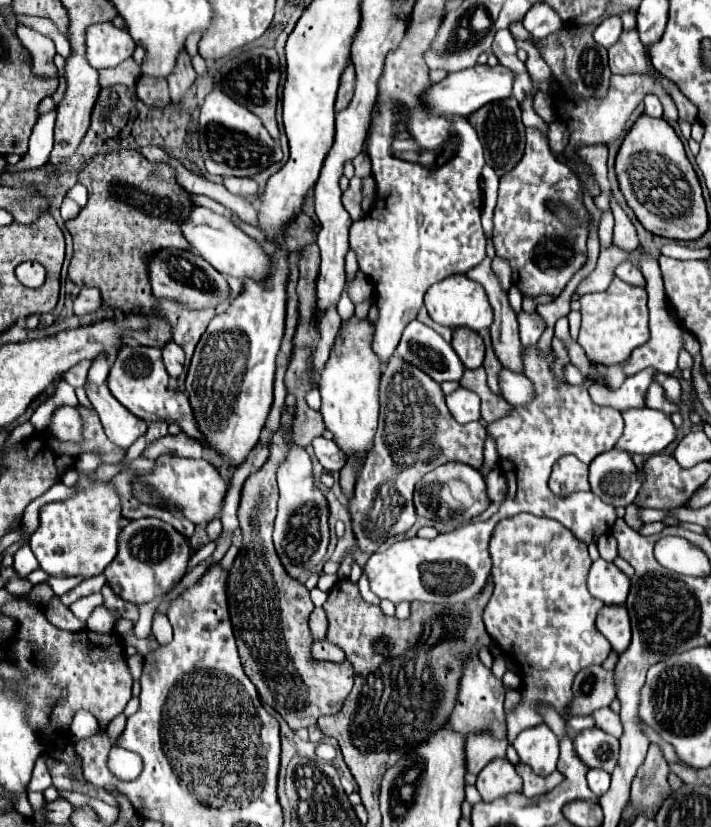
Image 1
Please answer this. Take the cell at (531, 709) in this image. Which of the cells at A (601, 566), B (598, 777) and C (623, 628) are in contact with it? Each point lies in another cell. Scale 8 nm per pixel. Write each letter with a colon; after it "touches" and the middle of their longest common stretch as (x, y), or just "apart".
A: touches (587, 587)
B: apart
C: touches (599, 630)

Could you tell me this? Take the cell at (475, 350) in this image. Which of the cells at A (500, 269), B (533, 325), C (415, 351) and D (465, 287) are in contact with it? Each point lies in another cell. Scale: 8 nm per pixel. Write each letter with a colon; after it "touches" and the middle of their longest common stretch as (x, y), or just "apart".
A: apart
B: apart
C: touches (458, 356)
D: touches (468, 329)

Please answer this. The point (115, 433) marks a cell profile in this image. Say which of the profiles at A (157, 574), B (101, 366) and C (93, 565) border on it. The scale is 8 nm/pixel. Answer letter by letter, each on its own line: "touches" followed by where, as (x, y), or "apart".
A: apart
B: touches (96, 385)
C: touches (134, 442)

